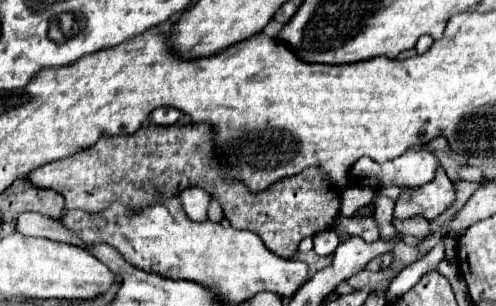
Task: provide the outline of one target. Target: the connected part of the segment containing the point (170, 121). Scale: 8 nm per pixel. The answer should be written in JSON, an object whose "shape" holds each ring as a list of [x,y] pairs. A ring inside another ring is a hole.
{"shape":[[[160,107],[160,109],[156,109],[156,111],[152,111],[152,115],[150,115],[150,119],[156,123],[156,125],[174,125],[176,121],[178,121],[178,117],[180,117],[182,113],[178,111],[178,109],[172,109],[172,107]]]}

